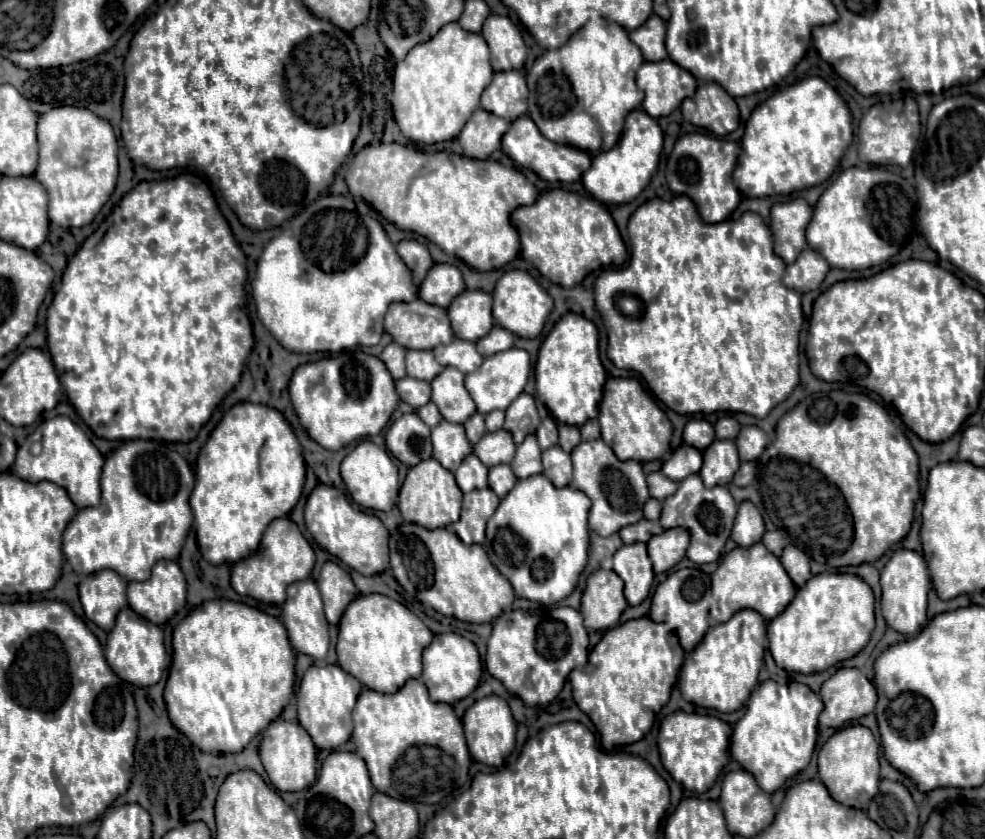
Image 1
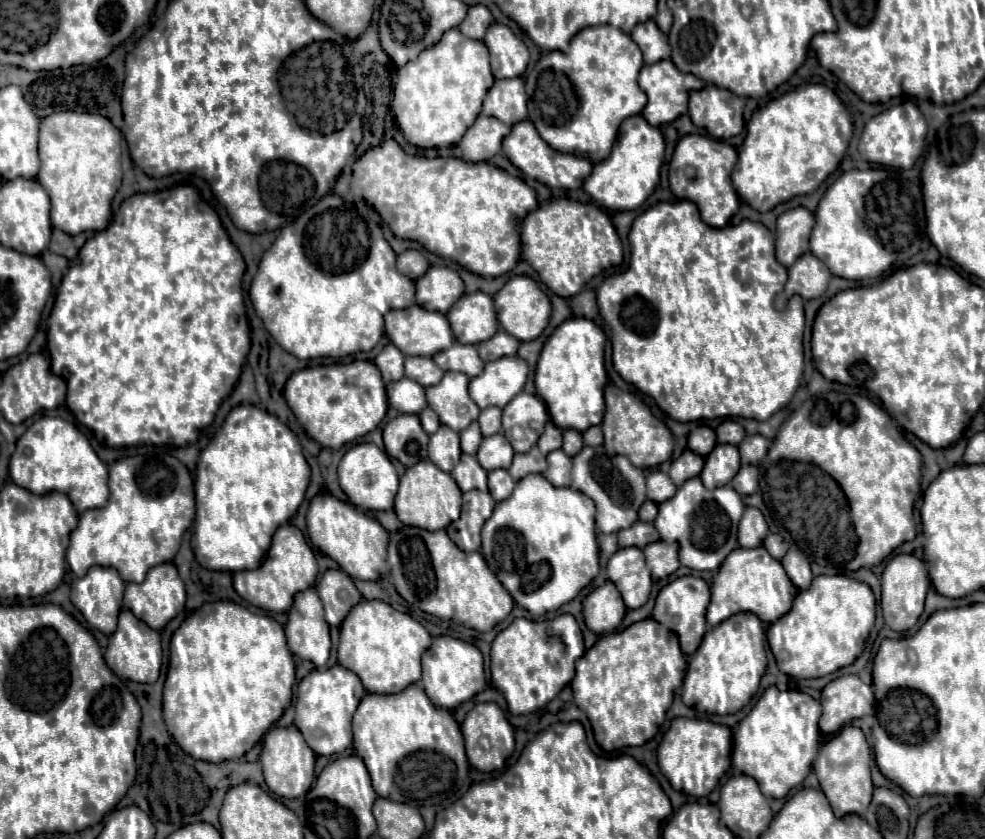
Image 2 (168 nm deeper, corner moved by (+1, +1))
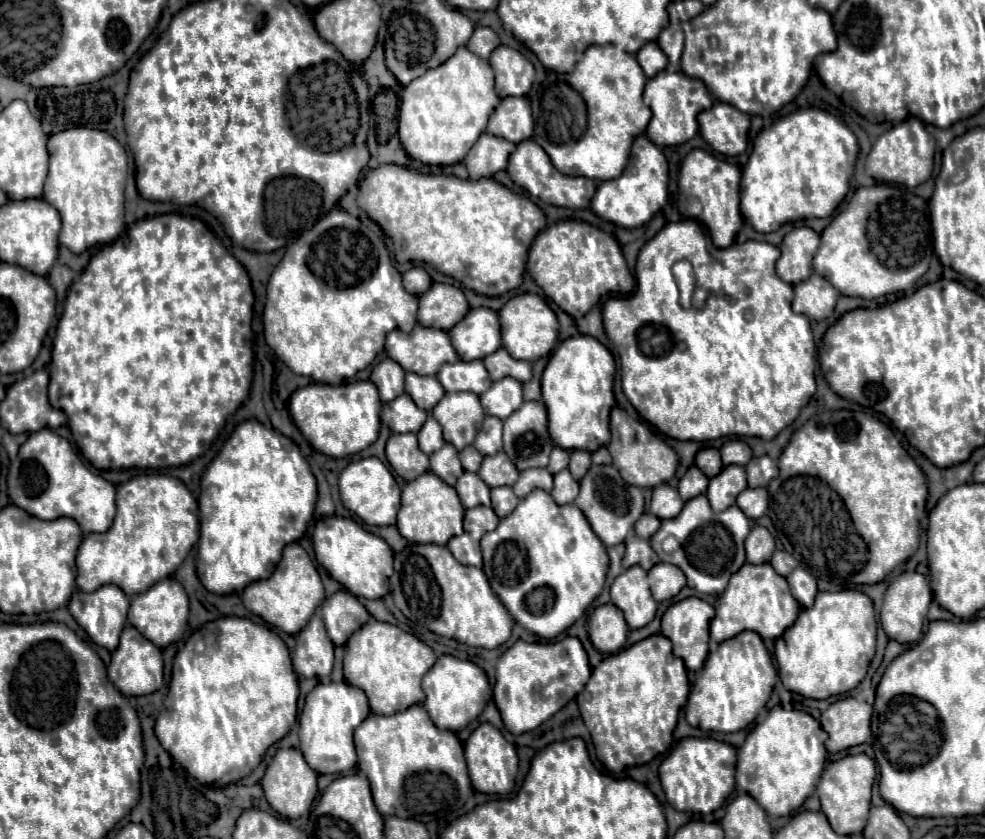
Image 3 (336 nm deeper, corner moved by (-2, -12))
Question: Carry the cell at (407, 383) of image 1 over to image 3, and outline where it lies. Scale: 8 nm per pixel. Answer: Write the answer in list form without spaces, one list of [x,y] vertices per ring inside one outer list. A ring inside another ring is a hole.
[[[404,393],[392,403],[382,405],[380,419],[392,433],[418,433],[424,425],[428,413],[418,409],[412,399]]]

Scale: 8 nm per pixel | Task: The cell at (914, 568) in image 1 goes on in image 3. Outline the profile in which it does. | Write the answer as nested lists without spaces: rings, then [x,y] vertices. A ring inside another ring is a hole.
[[[904,571],[896,576],[892,576],[888,581],[888,587],[884,594],[884,605],[880,611],[880,621],[882,621],[882,629],[886,631],[886,635],[898,643],[914,643],[922,637],[922,625],[924,625],[924,617],[928,613],[928,605],[932,601],[932,589],[926,581],[924,575],[913,571]]]

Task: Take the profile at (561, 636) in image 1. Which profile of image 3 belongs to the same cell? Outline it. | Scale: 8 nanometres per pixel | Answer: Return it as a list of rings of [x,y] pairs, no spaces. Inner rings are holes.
[[[566,637],[558,643],[526,643],[518,639],[500,659],[496,665],[496,685],[494,685],[494,703],[502,715],[506,729],[514,735],[522,735],[526,731],[536,729],[542,721],[550,719],[556,711],[560,711],[570,699],[574,699],[582,689],[584,683],[590,679],[590,663],[582,643],[576,637]]]

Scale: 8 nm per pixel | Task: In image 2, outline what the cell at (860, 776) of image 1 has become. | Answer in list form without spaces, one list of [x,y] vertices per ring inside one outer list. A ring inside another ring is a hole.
[[[845,726],[833,740],[829,740],[817,754],[813,762],[813,772],[819,778],[821,790],[825,792],[827,800],[831,802],[831,808],[835,816],[845,814],[859,814],[863,816],[871,796],[873,796],[873,782],[871,782],[871,748],[865,740],[865,734],[857,726]]]

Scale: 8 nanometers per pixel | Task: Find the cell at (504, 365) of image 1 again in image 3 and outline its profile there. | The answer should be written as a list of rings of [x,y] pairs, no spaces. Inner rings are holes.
[[[500,379],[484,395],[480,395],[480,401],[486,415],[506,419],[524,403],[522,383],[516,379]]]

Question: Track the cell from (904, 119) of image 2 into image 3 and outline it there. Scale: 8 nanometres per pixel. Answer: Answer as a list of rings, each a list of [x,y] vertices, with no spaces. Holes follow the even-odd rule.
[[[908,117],[895,124],[872,145],[872,151],[866,157],[866,173],[878,181],[900,183],[906,187],[918,187],[924,183],[934,169],[934,139],[918,118]]]

